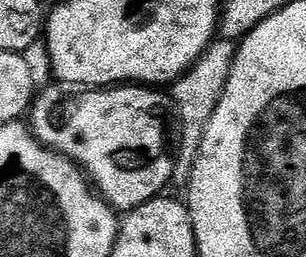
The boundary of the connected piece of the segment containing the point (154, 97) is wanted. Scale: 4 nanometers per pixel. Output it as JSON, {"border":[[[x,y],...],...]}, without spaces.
{"border":[[[52,84],[37,93],[30,111],[30,129],[36,139],[49,150],[65,154],[84,171],[89,182],[101,198],[117,212],[137,210],[142,204],[161,197],[169,189],[172,180],[174,150],[168,147],[167,93],[144,84],[121,84],[111,88],[88,88],[73,104],[59,85]]]}

